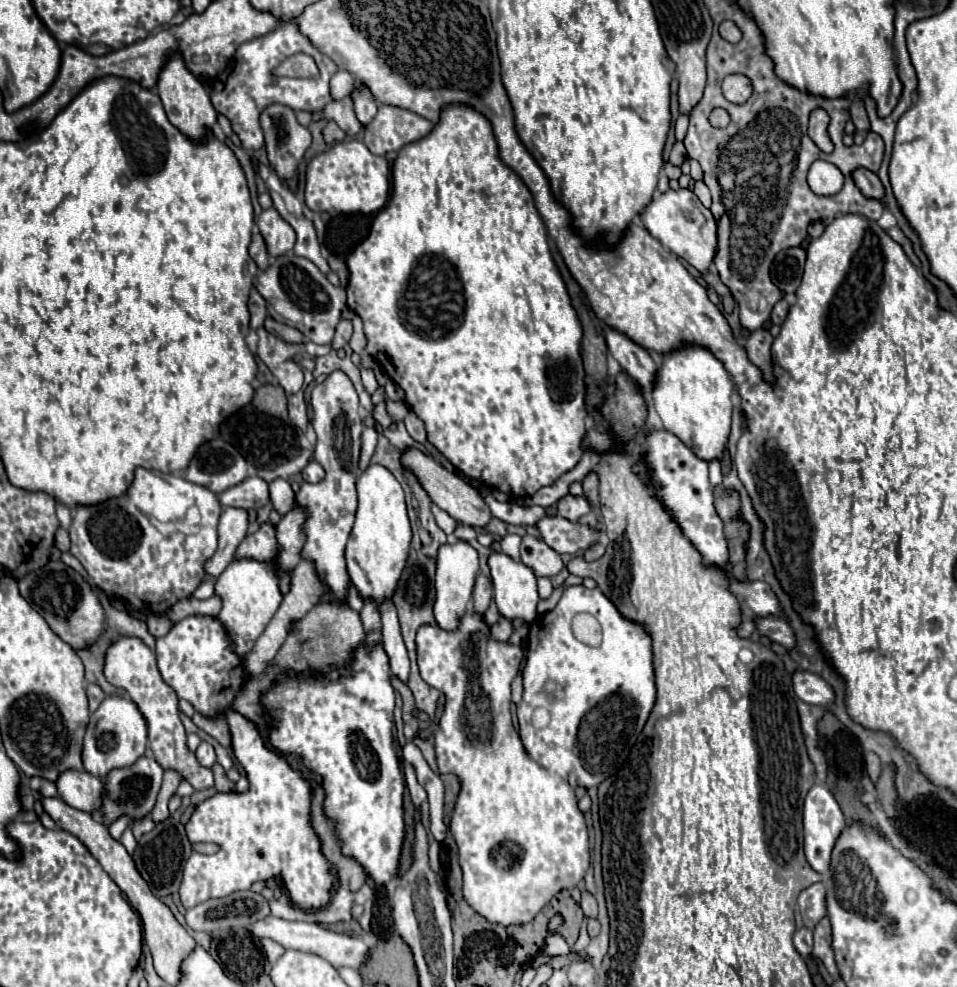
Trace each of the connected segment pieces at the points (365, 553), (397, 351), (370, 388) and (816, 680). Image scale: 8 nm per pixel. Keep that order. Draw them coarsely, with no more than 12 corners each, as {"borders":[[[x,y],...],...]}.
{"borders":[[[383,465],[357,477],[347,571],[363,599],[391,597],[411,525]],[[445,107],[347,257],[429,443],[583,455],[581,323],[491,123]],[[361,369],[365,390],[372,395],[379,387],[371,369]],[[809,671],[793,675],[793,689],[801,701],[829,707],[835,689]]]}

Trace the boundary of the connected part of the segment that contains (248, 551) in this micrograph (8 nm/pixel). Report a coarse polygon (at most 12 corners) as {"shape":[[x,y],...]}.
{"shape":[[261,523],[235,551],[235,559],[275,563],[275,525]]}

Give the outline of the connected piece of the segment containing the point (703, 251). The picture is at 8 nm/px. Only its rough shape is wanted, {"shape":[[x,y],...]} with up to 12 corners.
{"shape":[[667,189],[639,213],[645,229],[701,273],[715,219],[691,189]]}

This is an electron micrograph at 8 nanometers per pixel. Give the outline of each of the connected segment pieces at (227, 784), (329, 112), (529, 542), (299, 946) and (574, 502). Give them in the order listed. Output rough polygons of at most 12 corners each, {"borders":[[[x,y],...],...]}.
{"borders":[[[213,765],[215,789],[219,793],[235,791],[235,783],[227,779],[223,767]],[[351,97],[331,101],[313,119],[335,121],[355,137],[363,125],[355,119]],[[523,537],[521,561],[535,577],[563,569],[559,553],[543,539]],[[267,917],[253,925],[287,949],[315,953],[335,969],[365,959],[359,937],[317,923]],[[563,497],[557,503],[559,515],[577,523],[579,517],[587,515],[587,499]]]}

